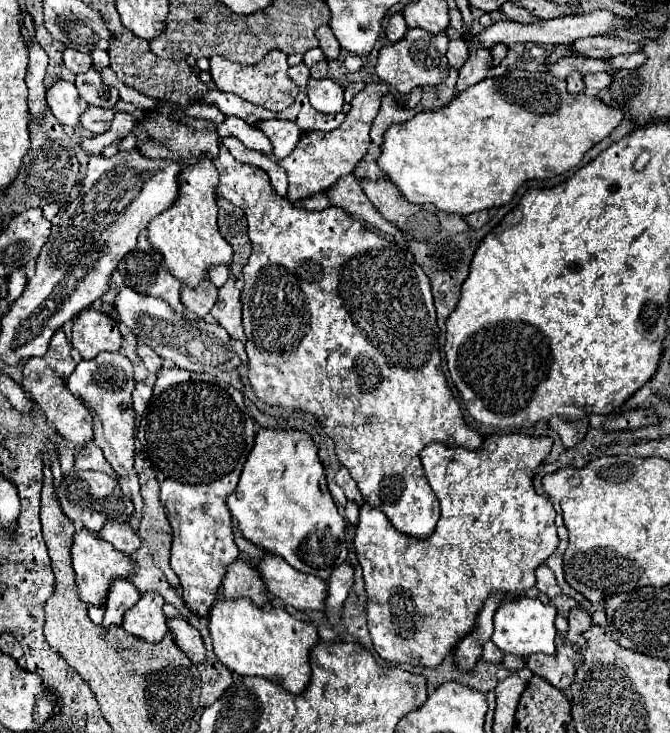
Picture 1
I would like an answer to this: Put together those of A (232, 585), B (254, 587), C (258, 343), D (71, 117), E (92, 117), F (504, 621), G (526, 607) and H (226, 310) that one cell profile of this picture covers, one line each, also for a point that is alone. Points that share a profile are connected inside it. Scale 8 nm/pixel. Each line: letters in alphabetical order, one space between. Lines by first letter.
A B
C
D
E
F G
H

